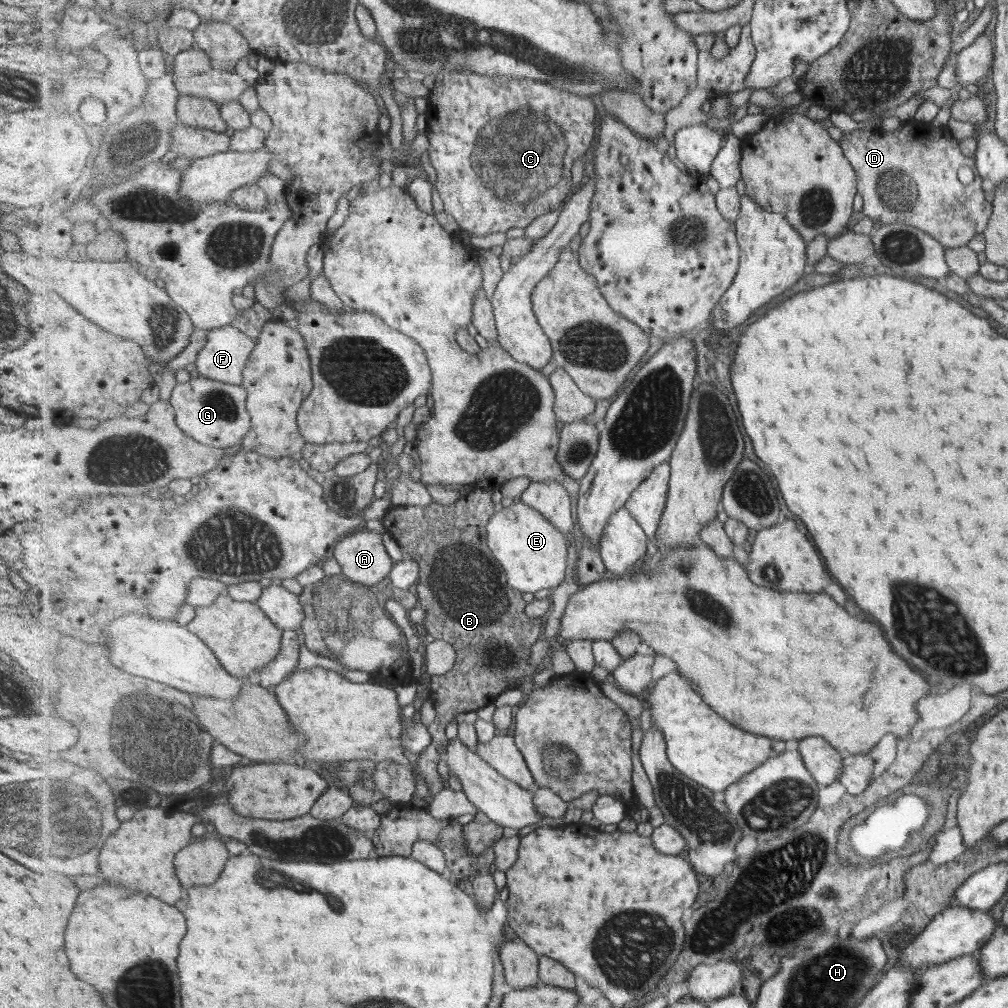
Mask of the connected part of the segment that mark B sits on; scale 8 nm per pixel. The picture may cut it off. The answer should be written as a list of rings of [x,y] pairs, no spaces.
[[[474,488],[472,492],[463,494],[453,505],[410,505],[401,506],[398,504],[394,509],[389,509],[382,516],[382,524],[386,531],[395,538],[403,550],[403,555],[414,559],[421,568],[421,574],[417,582],[419,596],[425,604],[427,612],[427,622],[425,628],[429,634],[435,634],[439,640],[447,640],[455,652],[455,666],[447,674],[431,677],[431,696],[433,697],[434,708],[437,715],[434,721],[428,726],[429,732],[433,734],[433,743],[447,743],[445,736],[447,723],[461,716],[462,710],[477,710],[487,704],[494,704],[501,693],[509,689],[519,687],[529,680],[529,676],[537,670],[538,666],[533,666],[531,660],[531,648],[539,638],[539,632],[543,624],[540,618],[531,618],[525,612],[528,604],[523,600],[523,594],[509,588],[509,602],[507,602],[508,580],[503,568],[494,560],[493,554],[487,545],[487,528],[496,513],[491,498],[491,490],[485,494],[483,489]]]

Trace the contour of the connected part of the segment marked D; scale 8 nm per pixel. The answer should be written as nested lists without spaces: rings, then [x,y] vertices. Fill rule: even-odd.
[[[910,120],[892,131],[878,128],[845,132],[840,145],[857,174],[864,213],[873,220],[880,221],[880,224],[913,225],[928,233],[945,248],[955,248],[966,245],[973,236],[981,234],[987,218],[991,218],[991,206],[983,198],[979,180],[973,180],[976,164],[973,164],[971,158],[965,158],[959,140],[954,139],[947,128],[935,129],[928,123]]]

